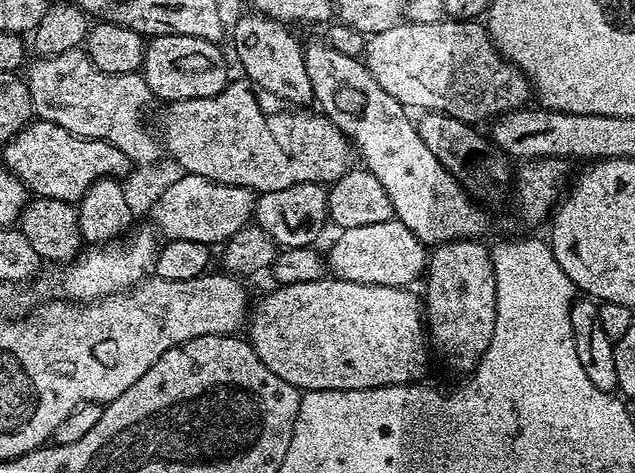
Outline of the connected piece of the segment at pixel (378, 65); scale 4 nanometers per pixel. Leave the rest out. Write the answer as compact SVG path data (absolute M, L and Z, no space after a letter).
M442 19L435 23L398 23L387 31L368 34L364 42L365 66L375 75L375 83L395 95L410 110L451 115L470 123L488 122L508 109L519 109L531 97L531 86L524 73L501 56L489 38L489 30L477 19Z

